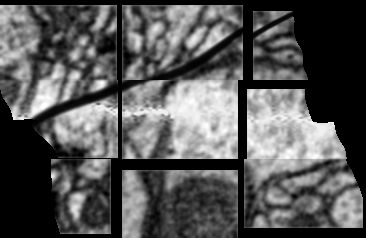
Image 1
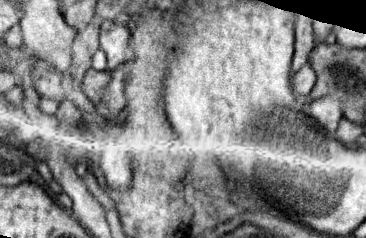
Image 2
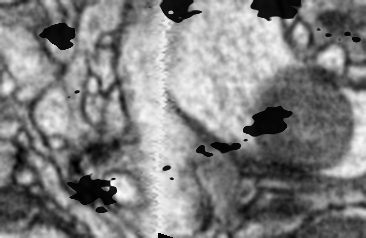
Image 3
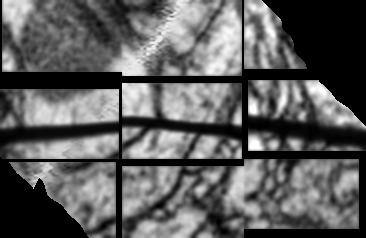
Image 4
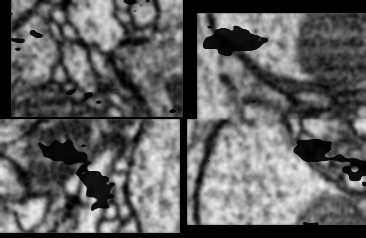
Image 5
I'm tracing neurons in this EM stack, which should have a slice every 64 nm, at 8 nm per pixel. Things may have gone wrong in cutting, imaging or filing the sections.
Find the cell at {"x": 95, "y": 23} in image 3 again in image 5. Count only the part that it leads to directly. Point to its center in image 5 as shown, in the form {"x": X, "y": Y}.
{"x": 91, "y": 9}

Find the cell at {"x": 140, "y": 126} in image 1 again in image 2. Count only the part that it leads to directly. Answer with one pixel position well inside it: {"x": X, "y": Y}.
{"x": 204, "y": 172}

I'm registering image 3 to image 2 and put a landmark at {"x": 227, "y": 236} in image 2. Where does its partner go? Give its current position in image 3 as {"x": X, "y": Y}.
{"x": 249, "y": 207}

